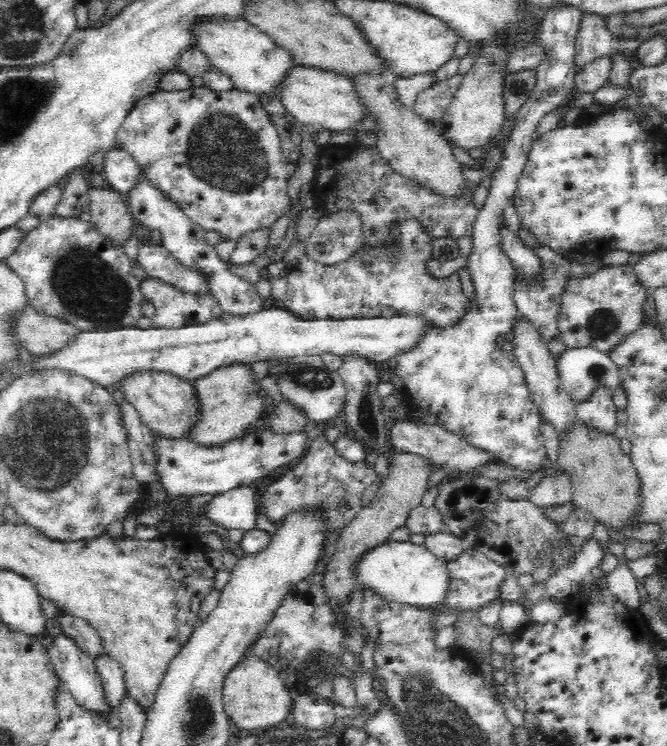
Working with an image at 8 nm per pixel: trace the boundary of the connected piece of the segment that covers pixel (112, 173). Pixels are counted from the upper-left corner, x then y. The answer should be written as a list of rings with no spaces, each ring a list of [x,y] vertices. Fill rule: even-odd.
[[[116,148],[104,154],[101,170],[112,190],[123,197],[138,186],[143,174],[140,165],[129,152]]]

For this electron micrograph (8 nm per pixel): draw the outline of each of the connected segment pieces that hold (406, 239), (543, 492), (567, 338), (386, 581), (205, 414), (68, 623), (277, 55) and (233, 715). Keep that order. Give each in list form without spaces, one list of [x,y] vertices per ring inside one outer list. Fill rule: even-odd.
[[[408,221],[400,227],[395,228],[399,233],[399,244],[403,244],[403,250],[399,253],[392,251],[361,250],[358,248],[355,253],[344,262],[326,266],[308,259],[306,254],[299,258],[296,270],[287,275],[287,291],[281,303],[281,307],[290,311],[294,316],[302,320],[344,320],[349,318],[372,318],[380,316],[385,308],[392,308],[395,313],[423,314],[433,326],[440,328],[453,327],[460,319],[467,314],[467,308],[471,299],[467,298],[463,289],[458,283],[458,275],[452,273],[448,277],[433,277],[427,271],[428,258],[432,255],[432,240],[424,234],[420,223]]]
[[[560,472],[553,477],[542,479],[529,494],[529,501],[532,504],[543,508],[561,505],[571,501],[573,488],[570,482],[570,475]]]
[[[632,264],[602,266],[586,277],[570,278],[557,314],[557,340],[563,342],[567,349],[594,347],[609,353],[626,336],[643,327],[646,317],[642,306],[648,291],[636,278]]]
[[[388,540],[360,559],[359,586],[360,589],[366,586],[374,588],[380,596],[400,604],[437,609],[441,608],[443,600],[447,598],[448,587],[450,587],[447,564],[446,560],[436,556],[423,545],[415,545],[410,541]]]
[[[238,363],[220,367],[192,382],[202,405],[200,424],[191,432],[190,439],[200,445],[222,445],[232,440],[243,438],[242,433],[254,424],[265,406],[262,405],[260,384],[254,377],[254,372]]]
[[[60,613],[57,621],[63,632],[71,636],[79,647],[94,660],[97,656],[107,654],[98,632],[84,619]]]
[[[224,19],[204,23],[200,27],[199,46],[196,50],[208,56],[211,66],[227,74],[238,90],[252,94],[268,94],[279,97],[279,90],[297,64],[287,49],[276,45],[272,38],[244,19]]]
[[[246,655],[223,682],[225,711],[234,726],[240,730],[258,730],[282,722],[291,713],[294,691],[267,662]]]

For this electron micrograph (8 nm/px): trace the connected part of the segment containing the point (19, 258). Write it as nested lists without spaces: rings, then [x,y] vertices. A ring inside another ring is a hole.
[[[78,217],[42,218],[39,225],[25,233],[19,247],[4,262],[22,279],[28,302],[36,312],[77,325],[82,331],[135,327],[143,316],[141,308],[146,298],[139,289],[141,282],[132,274],[130,259],[97,231],[92,221],[82,221]]]

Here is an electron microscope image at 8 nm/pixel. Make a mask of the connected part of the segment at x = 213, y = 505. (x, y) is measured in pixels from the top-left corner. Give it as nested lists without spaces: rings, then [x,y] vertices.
[[[252,486],[213,495],[203,510],[206,519],[218,527],[244,532],[256,529],[256,492]]]

